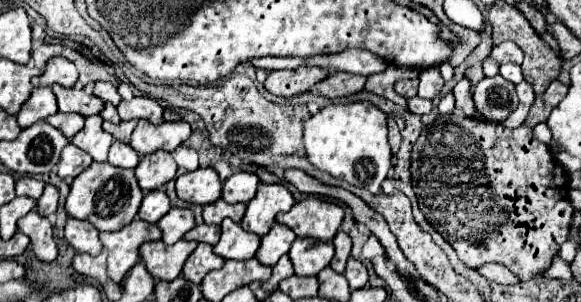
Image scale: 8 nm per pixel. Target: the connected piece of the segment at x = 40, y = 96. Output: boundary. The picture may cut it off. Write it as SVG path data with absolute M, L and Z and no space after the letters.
M36 87L28 97L28 101L24 103L24 107L20 107L20 113L16 115L18 125L26 129L36 121L54 115L56 111L58 107L56 107L56 95L52 93L52 87Z

